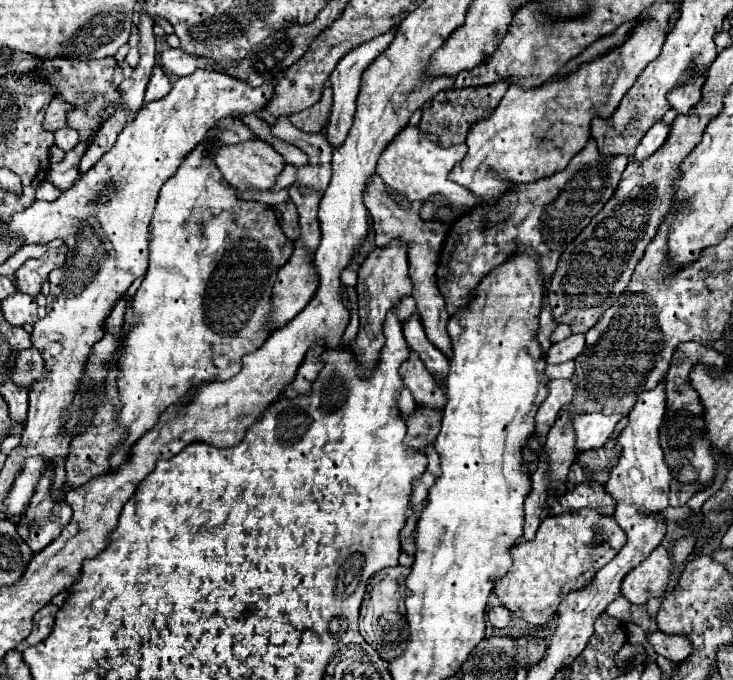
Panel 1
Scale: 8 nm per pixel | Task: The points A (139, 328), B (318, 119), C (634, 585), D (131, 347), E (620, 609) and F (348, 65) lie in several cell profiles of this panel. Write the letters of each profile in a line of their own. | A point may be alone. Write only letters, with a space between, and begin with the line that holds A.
A D
B
C
E
F

